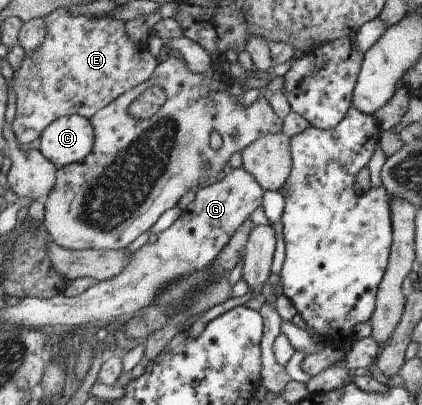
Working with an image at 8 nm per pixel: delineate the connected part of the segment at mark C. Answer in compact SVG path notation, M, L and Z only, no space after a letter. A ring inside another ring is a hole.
M63 115L51 121L40 134L38 151L57 168L79 162L92 149L94 134L89 118Z

